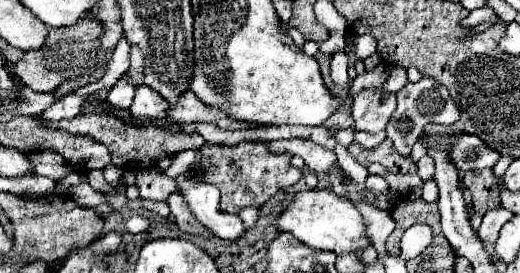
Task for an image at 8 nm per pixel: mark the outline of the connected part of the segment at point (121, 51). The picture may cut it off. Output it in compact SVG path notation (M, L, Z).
M122 37L118 41L118 47L114 49L114 57L112 57L112 63L108 67L108 73L102 75L102 79L96 79L94 83L88 83L86 87L78 87L78 95L92 95L96 91L110 89L124 75L128 65L130 65L130 45Z

